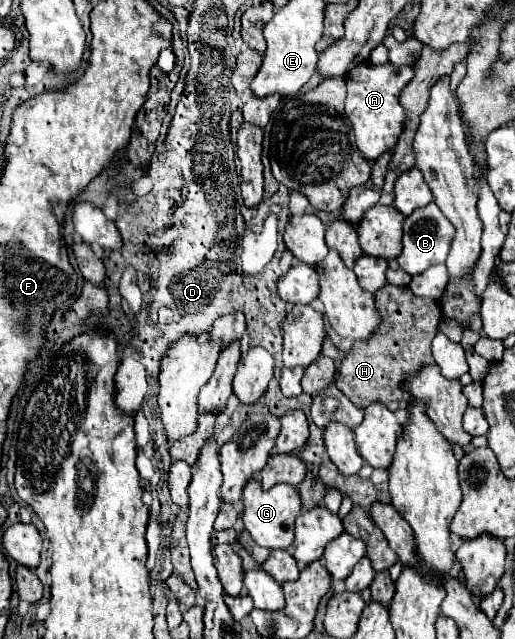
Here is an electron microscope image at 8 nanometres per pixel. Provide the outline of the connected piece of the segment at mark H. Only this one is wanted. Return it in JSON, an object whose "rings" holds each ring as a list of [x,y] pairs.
{"rings":[[[384,285],[374,293],[382,323],[366,343],[356,341],[344,357],[336,377],[336,387],[358,407],[364,409],[374,401],[384,403],[390,411],[408,407],[408,391],[404,389],[408,375],[416,375],[422,367],[434,365],[430,343],[438,331],[442,309],[434,299],[416,297],[408,287]]]}

